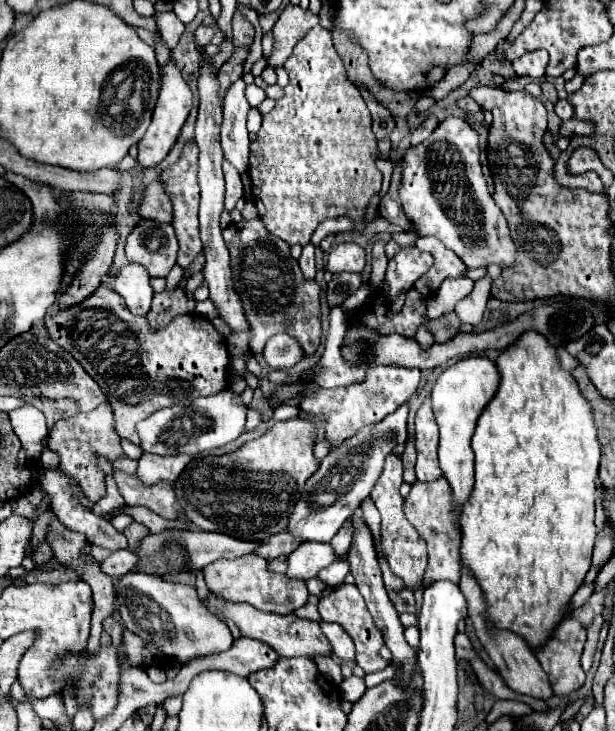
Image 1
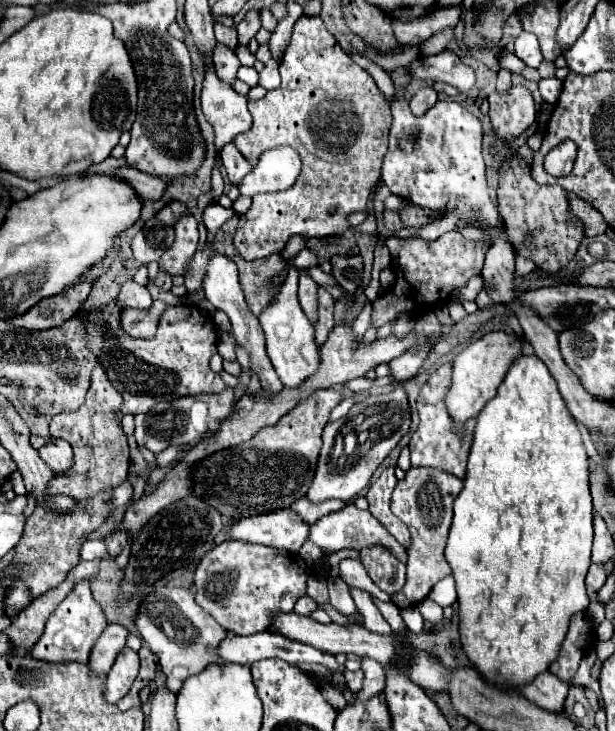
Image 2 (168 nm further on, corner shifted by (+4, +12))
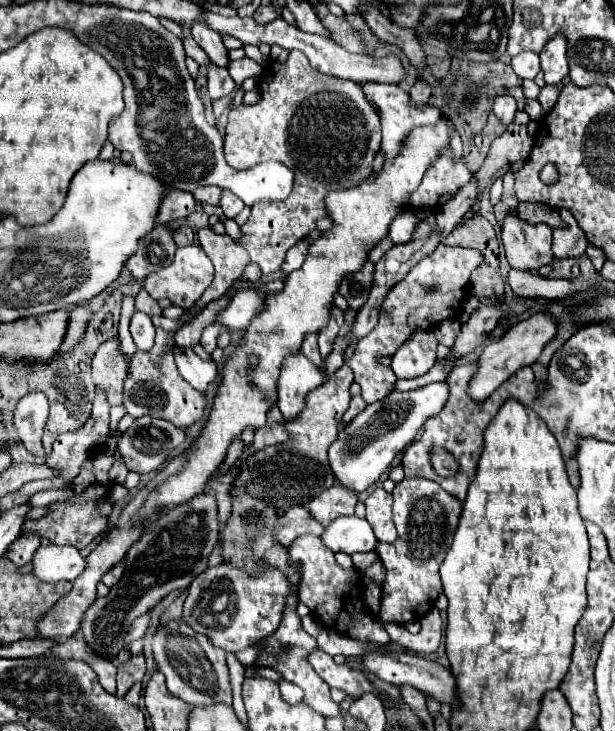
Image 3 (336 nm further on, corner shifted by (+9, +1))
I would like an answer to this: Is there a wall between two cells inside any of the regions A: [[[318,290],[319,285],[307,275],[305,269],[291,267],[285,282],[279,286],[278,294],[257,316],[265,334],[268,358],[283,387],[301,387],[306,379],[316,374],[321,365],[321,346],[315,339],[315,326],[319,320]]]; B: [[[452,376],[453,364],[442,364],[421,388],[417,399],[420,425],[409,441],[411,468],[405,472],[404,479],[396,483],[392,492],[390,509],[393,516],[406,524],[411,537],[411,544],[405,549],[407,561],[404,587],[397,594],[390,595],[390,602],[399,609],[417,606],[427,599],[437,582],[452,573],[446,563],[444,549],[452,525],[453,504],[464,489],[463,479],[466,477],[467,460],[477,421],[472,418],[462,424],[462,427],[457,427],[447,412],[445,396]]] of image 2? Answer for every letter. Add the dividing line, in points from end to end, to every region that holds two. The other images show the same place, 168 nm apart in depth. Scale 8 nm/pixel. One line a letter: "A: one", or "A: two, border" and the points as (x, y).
A: two, border (300, 270), (298, 273), (298, 303), (305, 318), (314, 327)
B: two, border (411, 467), (430, 466), (443, 469), (462, 479)

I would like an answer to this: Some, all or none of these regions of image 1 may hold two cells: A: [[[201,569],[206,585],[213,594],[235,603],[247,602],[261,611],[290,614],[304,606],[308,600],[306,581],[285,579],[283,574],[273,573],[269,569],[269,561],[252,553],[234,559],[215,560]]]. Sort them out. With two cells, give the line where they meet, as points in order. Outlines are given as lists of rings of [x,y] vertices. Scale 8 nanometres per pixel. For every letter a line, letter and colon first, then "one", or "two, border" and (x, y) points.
A: one

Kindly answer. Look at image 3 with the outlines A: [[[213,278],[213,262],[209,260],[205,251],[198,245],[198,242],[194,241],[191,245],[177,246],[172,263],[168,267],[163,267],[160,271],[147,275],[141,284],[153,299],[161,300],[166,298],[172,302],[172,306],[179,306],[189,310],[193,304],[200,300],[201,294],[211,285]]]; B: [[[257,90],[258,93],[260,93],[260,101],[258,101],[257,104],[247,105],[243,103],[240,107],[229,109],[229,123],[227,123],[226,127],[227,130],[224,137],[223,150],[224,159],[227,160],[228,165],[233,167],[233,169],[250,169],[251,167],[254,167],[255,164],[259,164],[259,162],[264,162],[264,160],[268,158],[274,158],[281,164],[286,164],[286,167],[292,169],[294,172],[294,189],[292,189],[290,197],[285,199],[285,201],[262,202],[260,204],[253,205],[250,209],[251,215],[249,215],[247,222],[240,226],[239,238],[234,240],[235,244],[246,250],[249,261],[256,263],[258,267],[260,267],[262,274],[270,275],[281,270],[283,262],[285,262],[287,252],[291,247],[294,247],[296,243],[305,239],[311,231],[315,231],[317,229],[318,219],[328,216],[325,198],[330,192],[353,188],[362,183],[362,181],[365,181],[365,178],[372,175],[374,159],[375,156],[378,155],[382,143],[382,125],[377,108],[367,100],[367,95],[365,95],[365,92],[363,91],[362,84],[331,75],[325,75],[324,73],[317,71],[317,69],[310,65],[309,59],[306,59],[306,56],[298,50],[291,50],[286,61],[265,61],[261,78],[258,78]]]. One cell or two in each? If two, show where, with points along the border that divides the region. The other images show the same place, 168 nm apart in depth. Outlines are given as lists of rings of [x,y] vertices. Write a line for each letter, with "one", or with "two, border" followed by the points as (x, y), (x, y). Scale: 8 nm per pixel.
A: one
B: one

